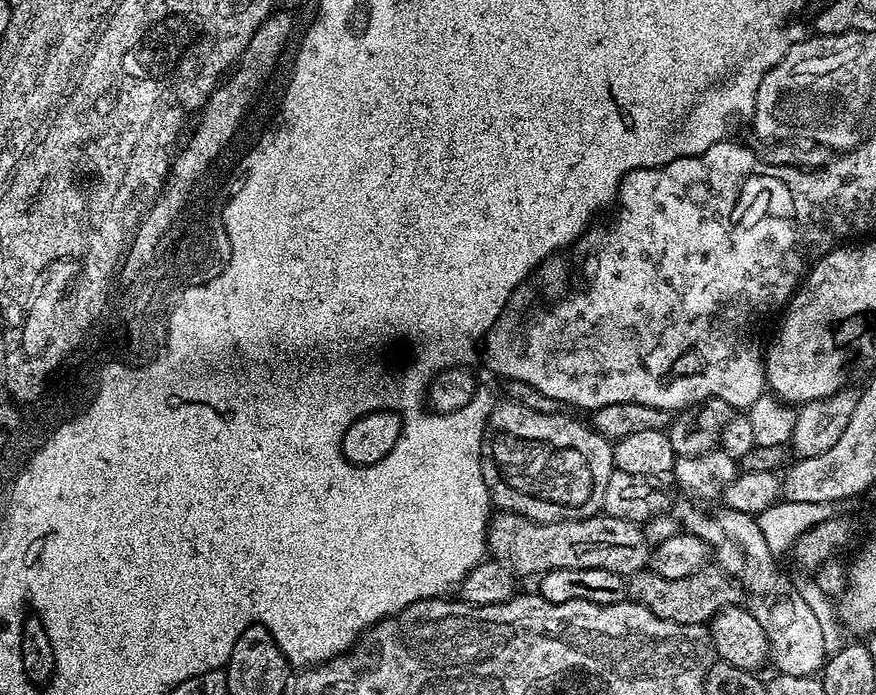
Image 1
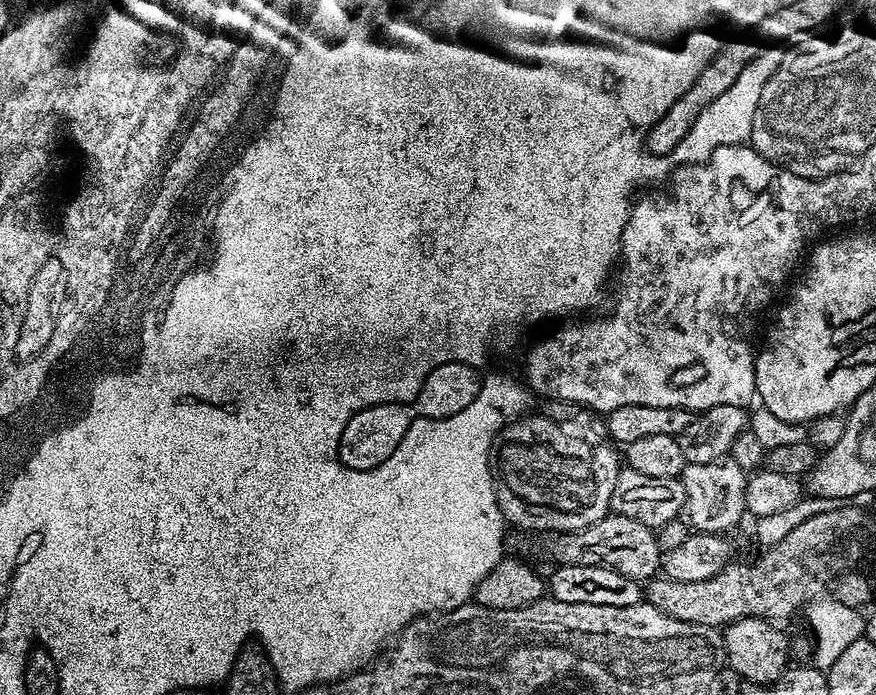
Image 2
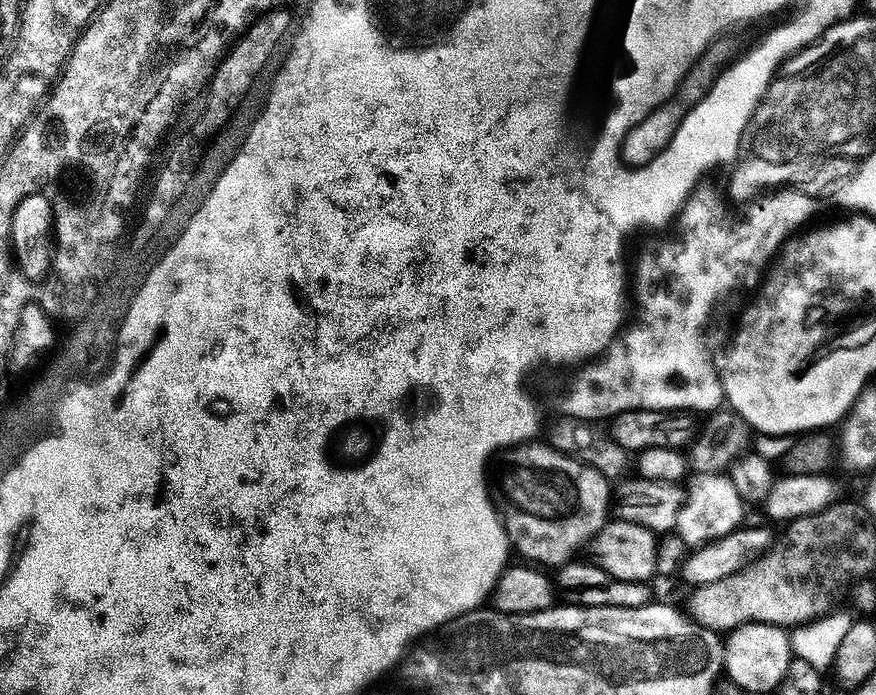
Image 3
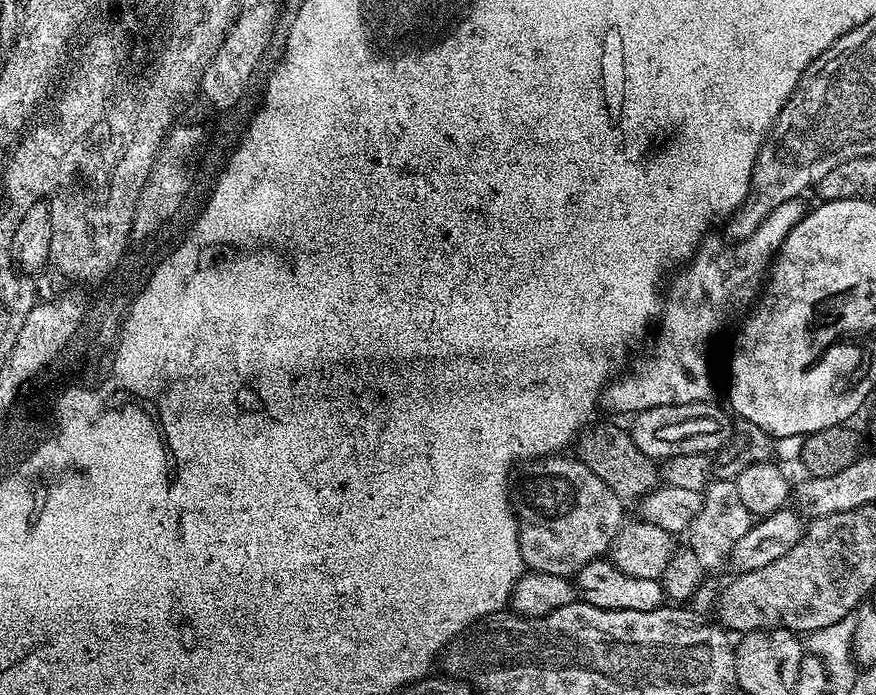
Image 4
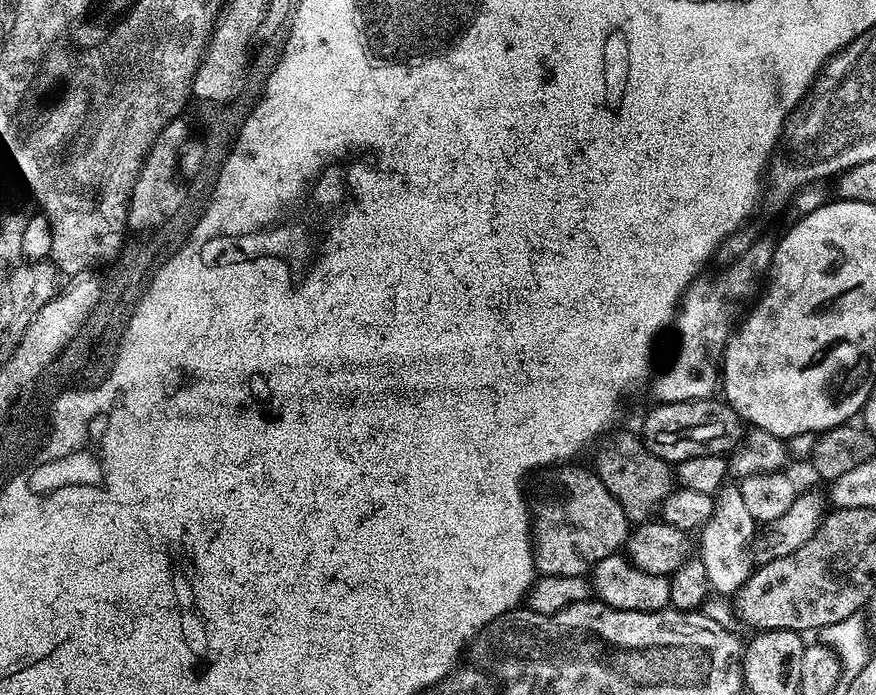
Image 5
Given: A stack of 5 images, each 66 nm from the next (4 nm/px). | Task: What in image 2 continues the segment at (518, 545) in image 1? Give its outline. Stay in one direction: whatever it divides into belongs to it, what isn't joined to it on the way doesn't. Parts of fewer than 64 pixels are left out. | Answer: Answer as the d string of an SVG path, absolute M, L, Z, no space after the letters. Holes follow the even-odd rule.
M605 514L596 518L590 526L580 528L577 532L558 532L544 544L548 556L556 560L557 565L598 566L613 568L631 580L647 582L657 575L662 564L662 553L658 550L656 532L634 522L634 518Z

